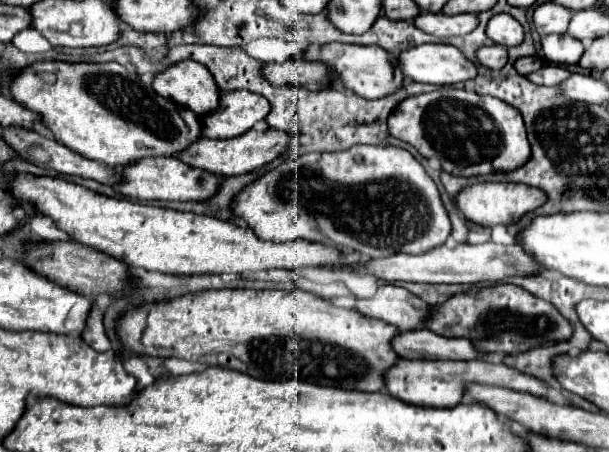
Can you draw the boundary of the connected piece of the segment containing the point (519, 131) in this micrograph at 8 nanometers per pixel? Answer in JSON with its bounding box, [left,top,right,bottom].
[388,87,530,177]

